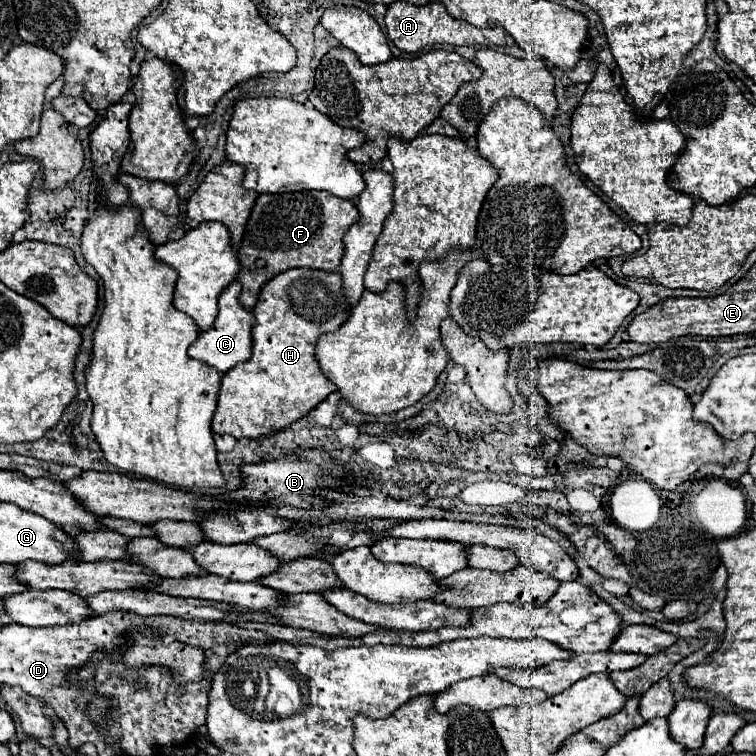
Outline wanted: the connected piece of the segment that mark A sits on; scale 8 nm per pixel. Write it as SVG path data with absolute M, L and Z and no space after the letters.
M394 2L388 6L386 12L386 32L388 38L400 48L402 52L418 52L430 44L452 44L452 46L504 46L506 44L506 32L502 28L476 28L468 22L462 22L446 12L446 8L440 2L426 4L426 6L414 6L408 2Z

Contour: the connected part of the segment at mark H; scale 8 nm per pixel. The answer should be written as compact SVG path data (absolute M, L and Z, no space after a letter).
M292 268L274 276L260 290L258 302L252 310L256 320L256 332L252 330L252 356L250 360L236 364L222 376L222 386L218 390L218 406L216 416L212 420L214 434L230 434L236 440L240 438L258 438L280 432L288 428L292 422L302 418L306 412L314 408L314 402L322 402L330 392L334 392L334 384L322 374L318 362L314 358L316 338L324 332L338 330L340 324L348 318L348 308L342 296L342 282L338 272L318 272L306 268Z

